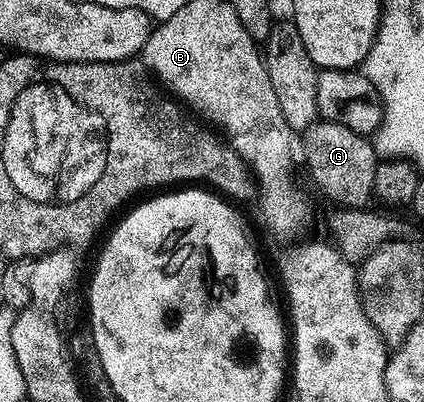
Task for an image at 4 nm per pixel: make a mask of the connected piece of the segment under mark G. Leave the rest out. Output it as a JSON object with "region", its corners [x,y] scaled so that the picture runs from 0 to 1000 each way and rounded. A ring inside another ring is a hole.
{"region":[[[750,301],[726,326],[717,328],[715,346],[719,346],[719,410],[750,470],[781,502],[795,505],[785,510],[804,520],[861,520],[877,507],[870,502],[882,502],[884,478],[880,463],[884,460],[894,381],[880,368],[877,353],[863,338],[828,323],[807,306]]]}

